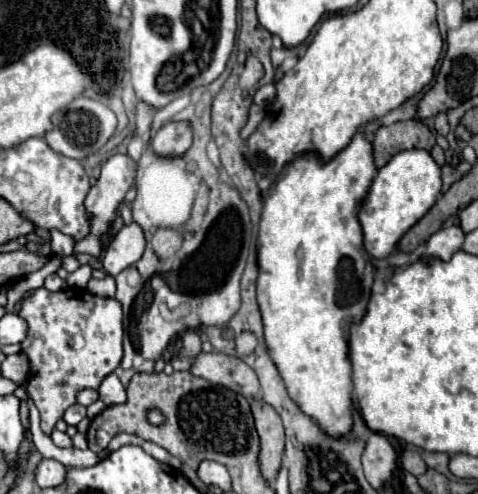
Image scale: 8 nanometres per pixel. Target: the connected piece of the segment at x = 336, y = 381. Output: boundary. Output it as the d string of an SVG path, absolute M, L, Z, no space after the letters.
M359 133L329 163L319 163L319 161L315 161L313 155L297 157L295 161L291 161L281 171L281 177L267 191L263 213L261 213L261 223L259 223L259 237L257 237L257 263L259 263L257 303L259 303L259 309L261 309L261 317L263 317L263 337L265 337L267 353L271 357L271 361L275 363L275 367L279 369L279 375L281 375L281 379L285 383L285 389L287 389L289 397L299 405L299 409L307 417L311 417L311 421L325 435L329 435L333 439L353 439L353 401L351 401L353 383L351 383L351 361L349 361L349 347L347 347L345 331L349 331L349 325L359 323L365 317L367 303L369 303L369 297L371 297L373 271L369 267L369 259L367 259L367 253L365 253L365 247L363 247L363 235L361 235L361 225L357 221L357 209L359 209L361 201L365 199L365 193L367 193L367 189L369 189L375 173L377 173L377 167L373 163L371 145Z

